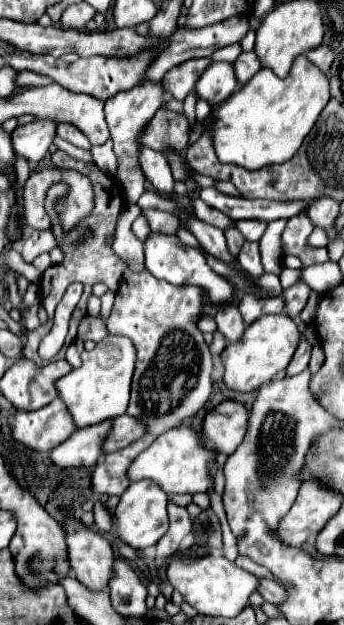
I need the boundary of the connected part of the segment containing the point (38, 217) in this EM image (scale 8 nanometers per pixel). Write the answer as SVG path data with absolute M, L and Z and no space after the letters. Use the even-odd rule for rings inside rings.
M47 168L47 170L31 172L29 180L25 182L23 216L25 216L25 224L31 230L49 230L51 228L51 220L45 214L45 208L43 208L43 198L45 198L47 188L53 182L59 182L59 180L61 180L61 170Z

